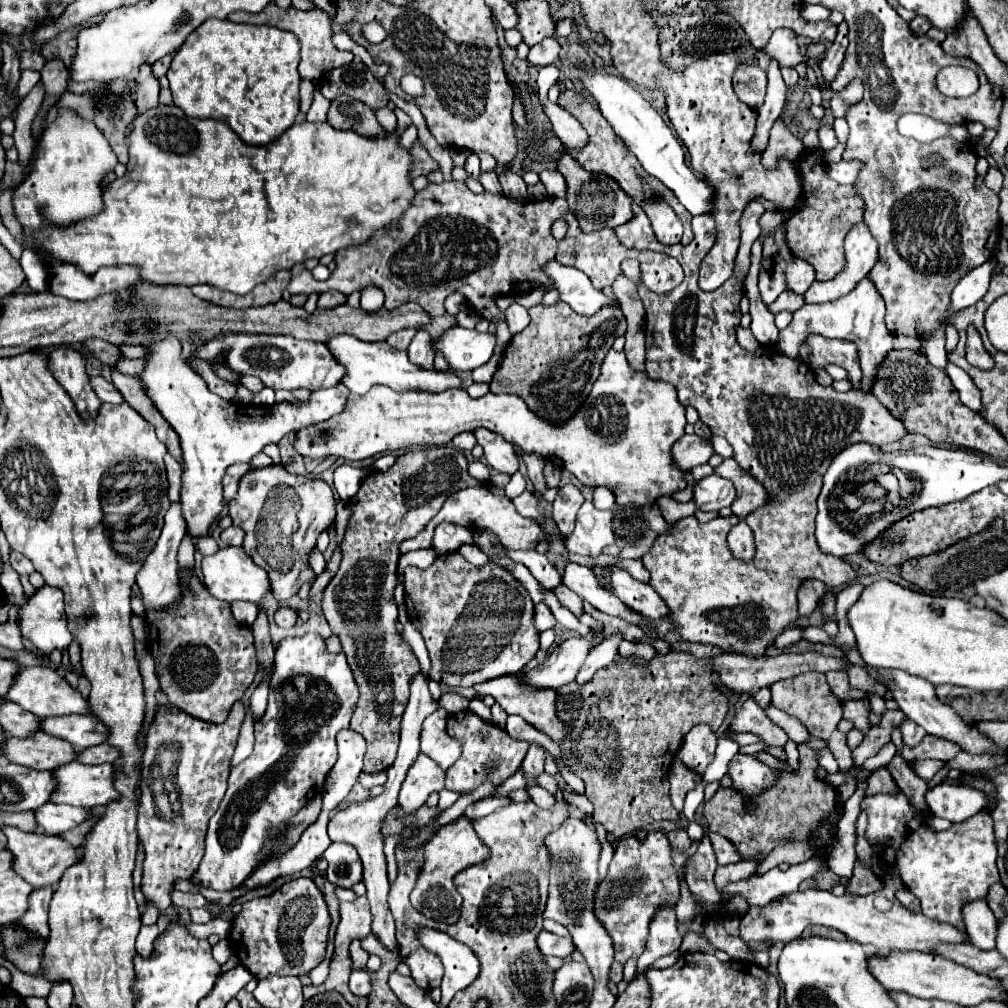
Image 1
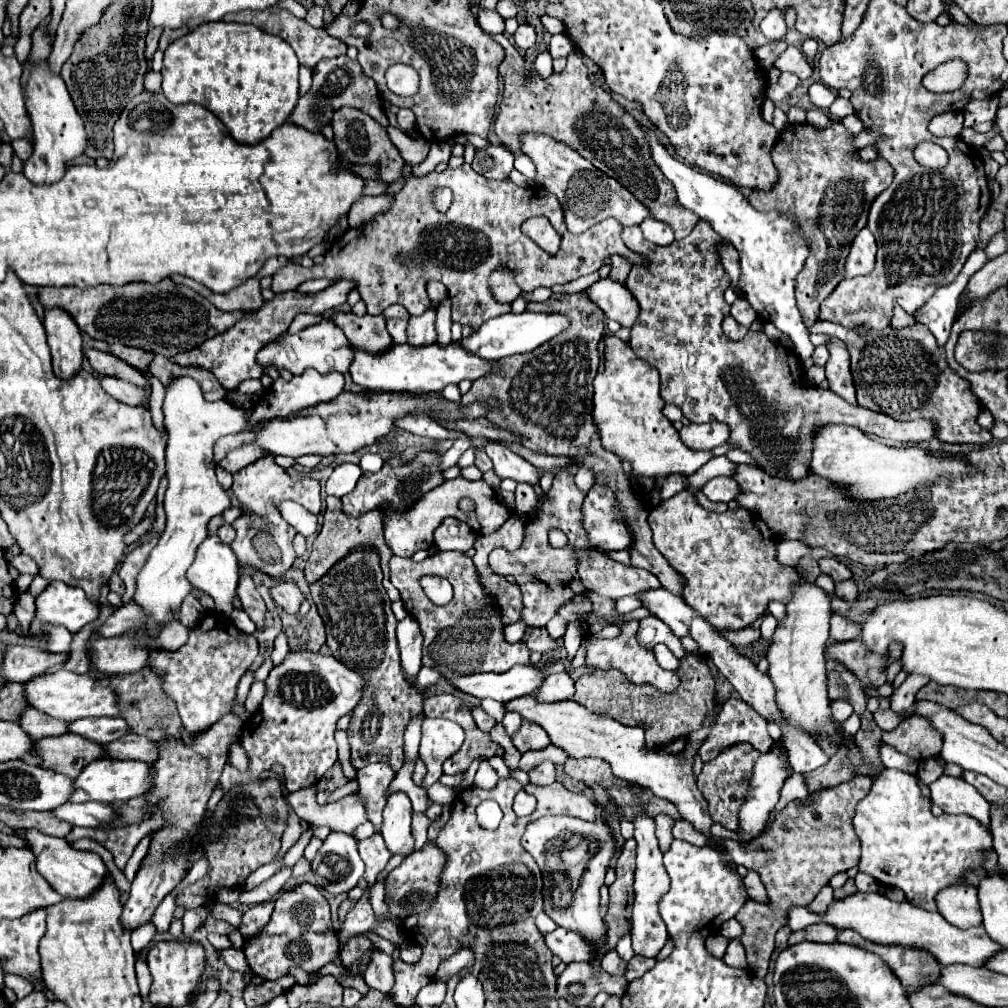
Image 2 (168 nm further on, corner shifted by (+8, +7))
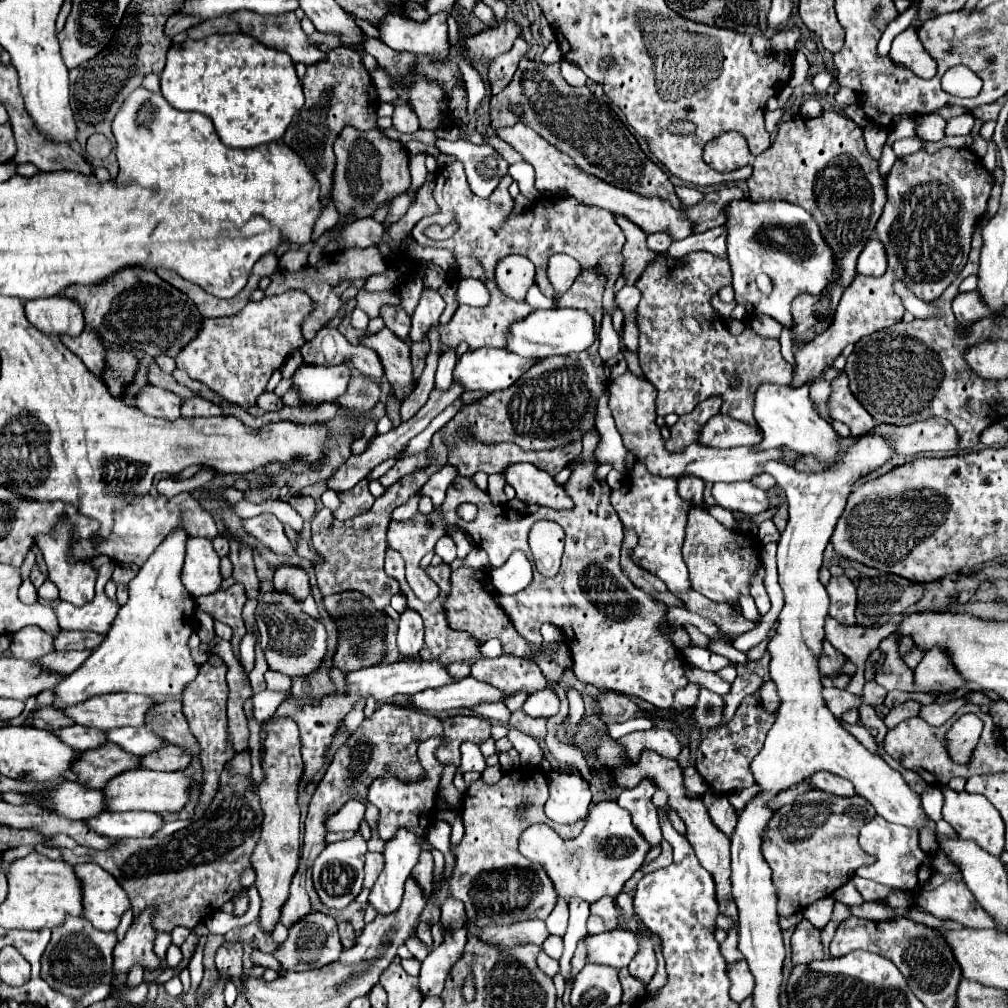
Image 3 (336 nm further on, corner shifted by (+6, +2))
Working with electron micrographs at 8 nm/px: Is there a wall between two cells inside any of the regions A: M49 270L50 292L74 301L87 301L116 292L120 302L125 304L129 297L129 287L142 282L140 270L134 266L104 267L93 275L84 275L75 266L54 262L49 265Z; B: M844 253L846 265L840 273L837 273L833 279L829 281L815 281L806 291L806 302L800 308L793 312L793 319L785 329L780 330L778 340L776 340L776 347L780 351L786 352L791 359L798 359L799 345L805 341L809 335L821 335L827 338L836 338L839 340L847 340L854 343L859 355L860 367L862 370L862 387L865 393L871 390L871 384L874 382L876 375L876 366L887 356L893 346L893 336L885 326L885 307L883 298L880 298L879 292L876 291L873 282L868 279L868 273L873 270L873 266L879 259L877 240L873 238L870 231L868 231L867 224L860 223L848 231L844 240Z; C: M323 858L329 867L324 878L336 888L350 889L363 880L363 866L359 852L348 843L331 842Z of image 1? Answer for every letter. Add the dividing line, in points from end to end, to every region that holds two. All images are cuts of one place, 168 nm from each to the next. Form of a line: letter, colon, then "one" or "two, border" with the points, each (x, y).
A: one
B: two, border (867, 276), (847, 294), (838, 298), (820, 303), (806, 302)
C: one

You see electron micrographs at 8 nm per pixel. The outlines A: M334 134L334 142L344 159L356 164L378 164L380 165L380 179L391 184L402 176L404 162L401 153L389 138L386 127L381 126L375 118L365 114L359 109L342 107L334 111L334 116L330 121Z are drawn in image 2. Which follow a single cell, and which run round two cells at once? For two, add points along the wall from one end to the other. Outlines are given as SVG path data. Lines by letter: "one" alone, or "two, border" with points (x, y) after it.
A: one

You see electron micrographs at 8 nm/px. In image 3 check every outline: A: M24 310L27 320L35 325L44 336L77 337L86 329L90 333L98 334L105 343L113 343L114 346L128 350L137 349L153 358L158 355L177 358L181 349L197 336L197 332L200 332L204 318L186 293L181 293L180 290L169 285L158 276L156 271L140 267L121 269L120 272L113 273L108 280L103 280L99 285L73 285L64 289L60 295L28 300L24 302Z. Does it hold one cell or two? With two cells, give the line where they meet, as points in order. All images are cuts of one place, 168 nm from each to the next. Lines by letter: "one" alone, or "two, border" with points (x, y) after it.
A: two, border (61, 295), (73, 299), (81, 307), (85, 328)

